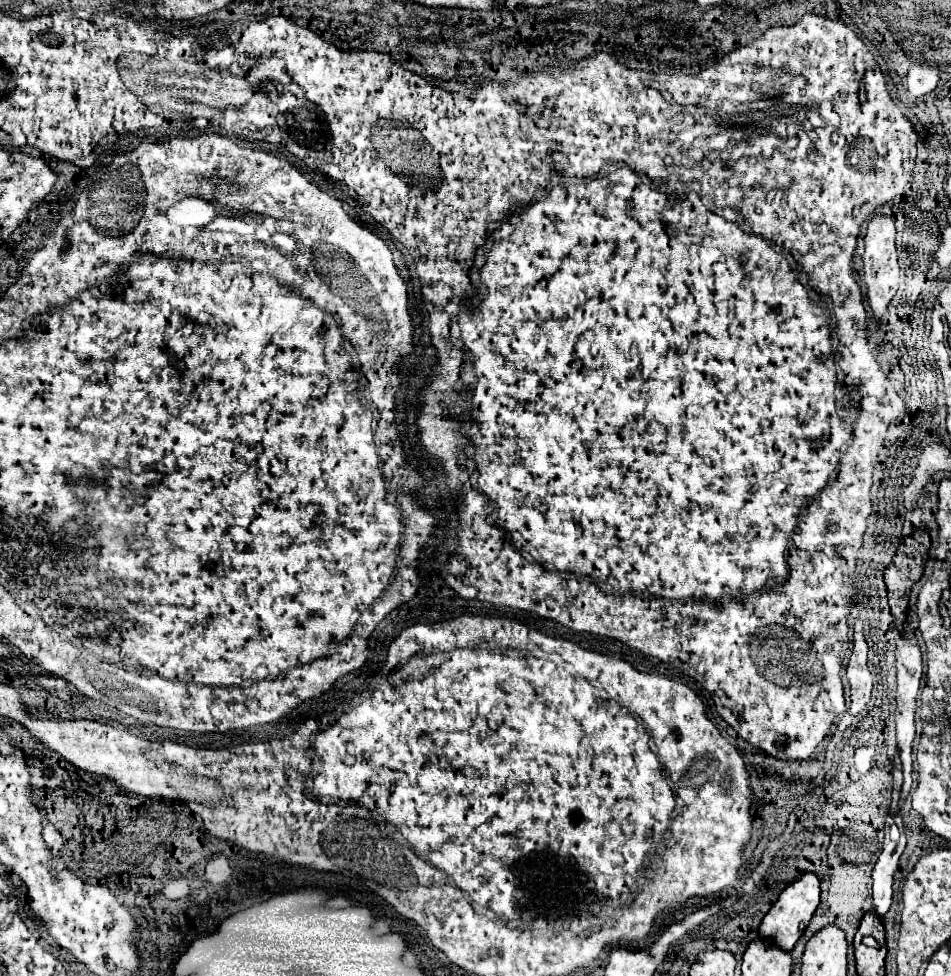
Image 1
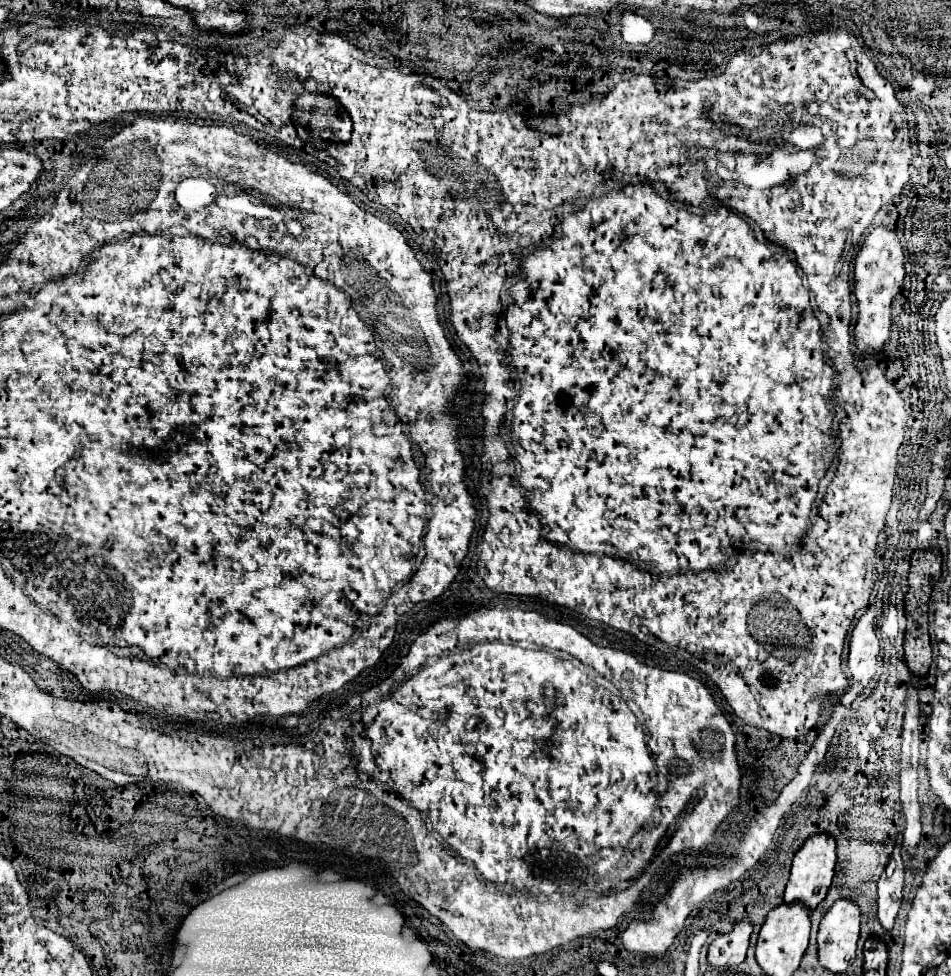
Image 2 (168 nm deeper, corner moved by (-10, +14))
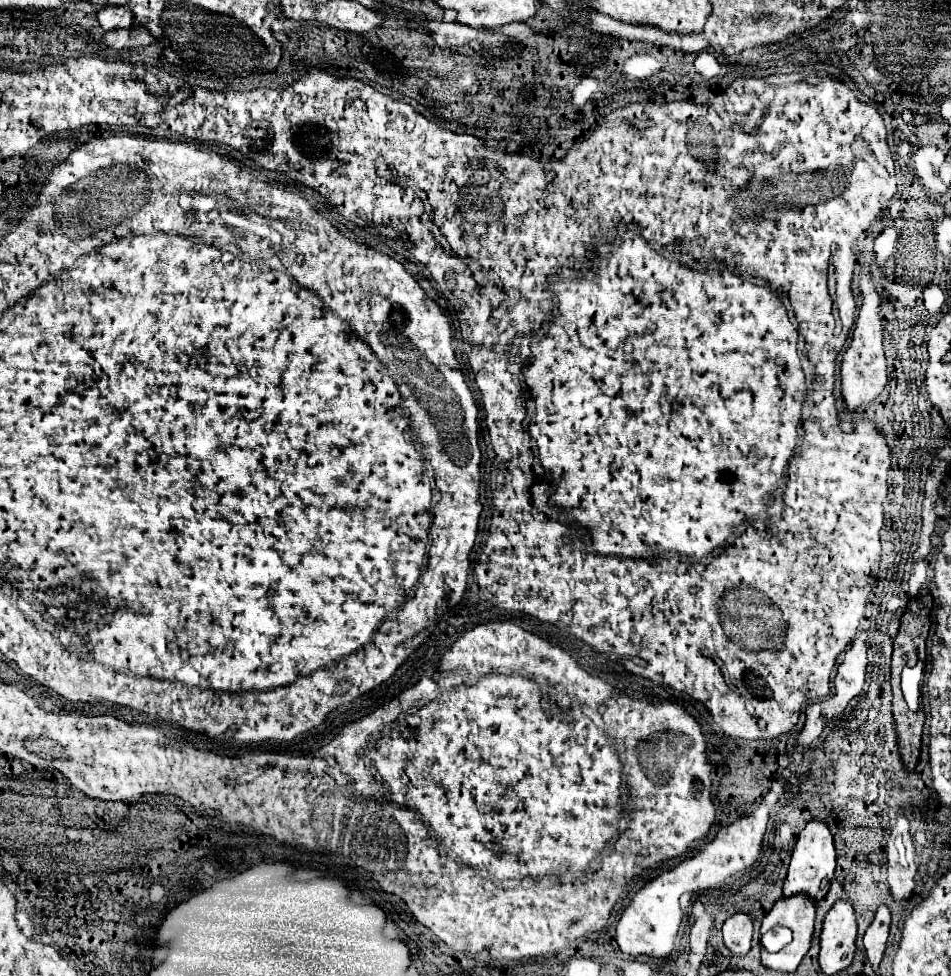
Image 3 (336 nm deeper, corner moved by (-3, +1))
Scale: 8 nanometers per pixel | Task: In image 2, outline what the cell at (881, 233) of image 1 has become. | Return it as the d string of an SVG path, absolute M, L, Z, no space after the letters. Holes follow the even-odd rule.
M878 226L874 228L860 246L860 252L854 260L854 294L858 298L858 322L854 328L856 346L862 354L876 354L884 350L884 344L890 336L890 304L892 298L902 290L904 280L904 252L896 238L896 232Z

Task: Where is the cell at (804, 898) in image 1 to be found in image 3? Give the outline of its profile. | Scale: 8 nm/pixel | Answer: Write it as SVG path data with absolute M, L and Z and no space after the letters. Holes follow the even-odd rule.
M811 821L805 825L805 829L797 835L797 843L791 855L789 871L783 883L783 897L791 895L807 895L815 901L821 901L827 895L829 881L835 871L835 847L833 847L833 835L829 833L825 823Z

